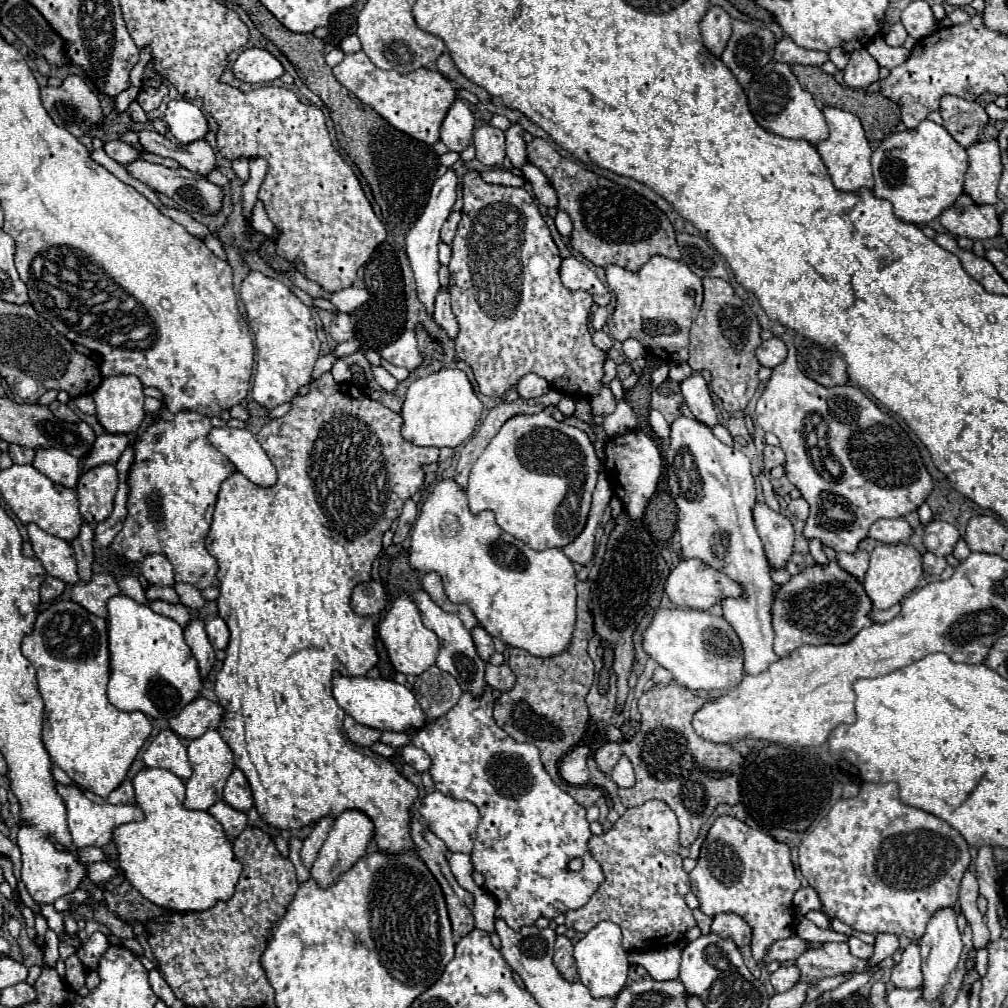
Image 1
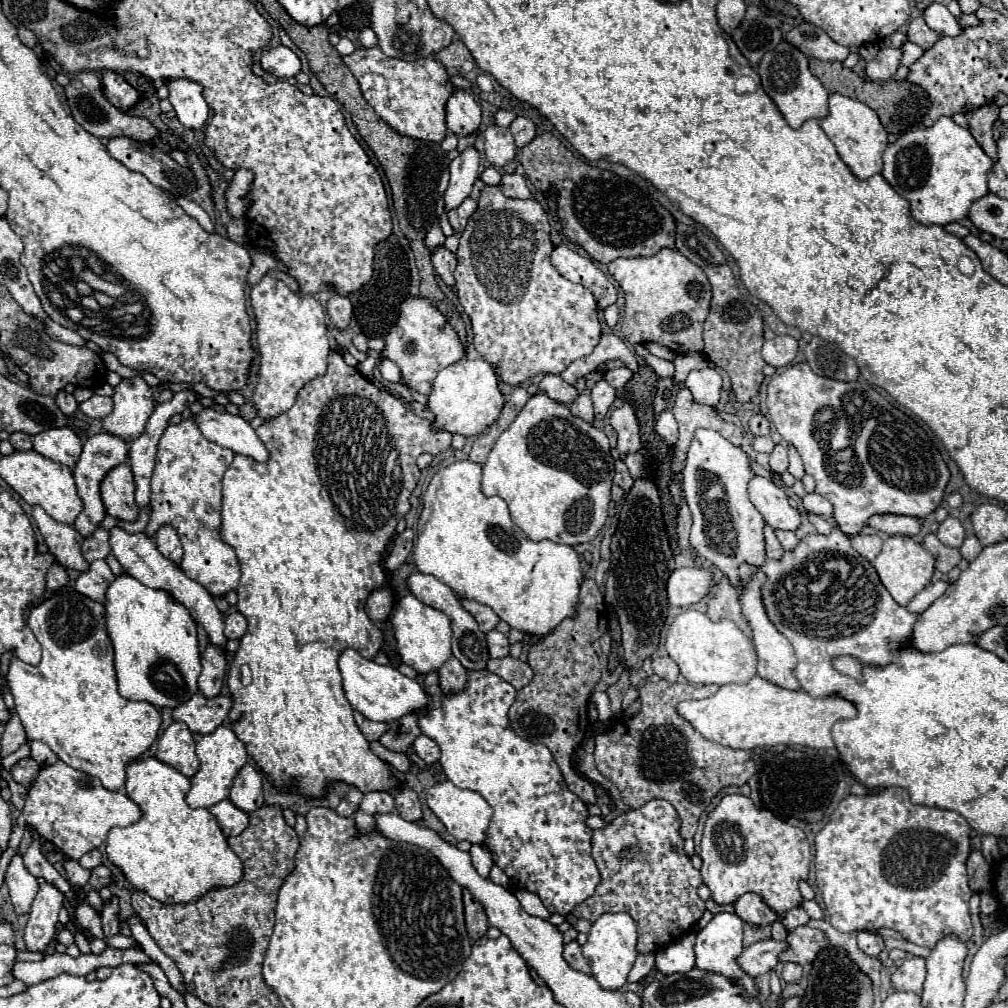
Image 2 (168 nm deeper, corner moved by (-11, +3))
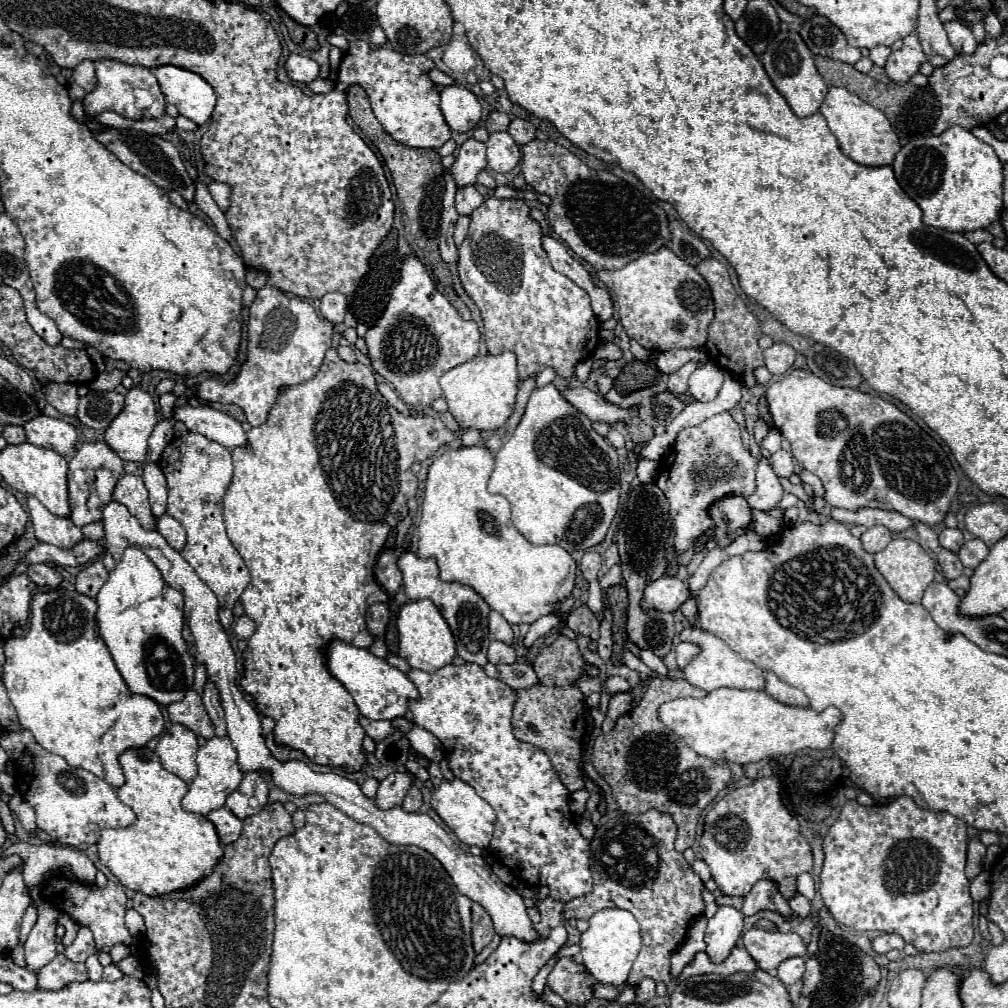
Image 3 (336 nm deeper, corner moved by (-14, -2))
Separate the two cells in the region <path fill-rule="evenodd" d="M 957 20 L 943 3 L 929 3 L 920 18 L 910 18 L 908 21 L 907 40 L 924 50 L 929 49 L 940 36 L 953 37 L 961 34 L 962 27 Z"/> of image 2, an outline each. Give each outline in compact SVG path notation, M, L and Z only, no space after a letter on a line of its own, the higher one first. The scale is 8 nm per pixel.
M932 2L923 10L922 19L927 27L940 36L957 36L961 34L962 27L957 18L949 12L943 3Z
M922 17L910 18L906 27L906 32L907 40L919 45L919 47L922 47L924 50L933 47L934 43L940 38L939 34L927 27Z

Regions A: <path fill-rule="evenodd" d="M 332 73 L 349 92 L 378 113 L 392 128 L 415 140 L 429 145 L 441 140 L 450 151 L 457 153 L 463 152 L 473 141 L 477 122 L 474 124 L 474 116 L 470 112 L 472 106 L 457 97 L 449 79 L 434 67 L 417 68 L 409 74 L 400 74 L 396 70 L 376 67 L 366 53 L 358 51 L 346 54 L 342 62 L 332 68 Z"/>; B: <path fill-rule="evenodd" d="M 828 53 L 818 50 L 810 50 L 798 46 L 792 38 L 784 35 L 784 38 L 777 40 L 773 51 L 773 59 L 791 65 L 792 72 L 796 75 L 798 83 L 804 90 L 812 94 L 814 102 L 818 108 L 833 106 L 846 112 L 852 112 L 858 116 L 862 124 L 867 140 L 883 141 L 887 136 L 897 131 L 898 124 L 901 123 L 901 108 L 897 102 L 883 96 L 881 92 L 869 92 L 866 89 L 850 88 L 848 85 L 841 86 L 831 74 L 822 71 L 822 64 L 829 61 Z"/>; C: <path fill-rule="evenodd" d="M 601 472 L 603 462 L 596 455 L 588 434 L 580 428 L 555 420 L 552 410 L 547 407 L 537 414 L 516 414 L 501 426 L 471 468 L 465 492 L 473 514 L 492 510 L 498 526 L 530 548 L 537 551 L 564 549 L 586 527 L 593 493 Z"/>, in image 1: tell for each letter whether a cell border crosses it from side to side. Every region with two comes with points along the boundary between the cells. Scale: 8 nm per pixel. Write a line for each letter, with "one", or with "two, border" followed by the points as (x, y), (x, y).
A: two, border (456, 96), (446, 110), (439, 125), (439, 139)
B: two, border (791, 65), (802, 63), (804, 65), (819, 66)
C: one

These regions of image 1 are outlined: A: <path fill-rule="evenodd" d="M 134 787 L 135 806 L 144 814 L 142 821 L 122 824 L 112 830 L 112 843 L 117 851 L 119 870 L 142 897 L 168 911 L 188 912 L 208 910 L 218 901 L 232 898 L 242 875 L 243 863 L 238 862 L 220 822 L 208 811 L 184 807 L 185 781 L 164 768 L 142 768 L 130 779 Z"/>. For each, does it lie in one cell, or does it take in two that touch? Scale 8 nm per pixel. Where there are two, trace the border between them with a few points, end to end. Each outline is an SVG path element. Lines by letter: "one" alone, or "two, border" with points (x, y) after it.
A: one

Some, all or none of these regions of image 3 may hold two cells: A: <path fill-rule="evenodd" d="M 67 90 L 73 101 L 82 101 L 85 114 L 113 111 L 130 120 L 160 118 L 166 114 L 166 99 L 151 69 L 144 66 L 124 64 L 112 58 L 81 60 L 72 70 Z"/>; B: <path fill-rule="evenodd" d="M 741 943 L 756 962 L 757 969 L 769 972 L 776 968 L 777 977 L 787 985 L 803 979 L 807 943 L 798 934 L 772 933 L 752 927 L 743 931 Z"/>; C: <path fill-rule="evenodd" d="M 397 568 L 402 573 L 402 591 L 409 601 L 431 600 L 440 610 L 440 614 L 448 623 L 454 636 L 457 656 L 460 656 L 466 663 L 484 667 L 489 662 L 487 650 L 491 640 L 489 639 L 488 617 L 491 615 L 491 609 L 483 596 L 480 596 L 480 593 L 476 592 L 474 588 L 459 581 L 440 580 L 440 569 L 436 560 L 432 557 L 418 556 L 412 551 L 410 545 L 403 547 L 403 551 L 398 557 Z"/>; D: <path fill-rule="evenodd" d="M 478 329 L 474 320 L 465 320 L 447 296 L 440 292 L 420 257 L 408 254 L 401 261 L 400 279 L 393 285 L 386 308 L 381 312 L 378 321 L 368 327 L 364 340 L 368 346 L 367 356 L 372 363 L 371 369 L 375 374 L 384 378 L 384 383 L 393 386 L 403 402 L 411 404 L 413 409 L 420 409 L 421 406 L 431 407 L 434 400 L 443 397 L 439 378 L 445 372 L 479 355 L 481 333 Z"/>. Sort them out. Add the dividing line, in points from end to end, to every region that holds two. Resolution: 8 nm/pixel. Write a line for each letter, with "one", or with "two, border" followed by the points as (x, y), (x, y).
A: two, border (93, 61), (96, 82), (82, 100)
B: two, border (803, 957), (799, 955), (787, 957), (777, 968)
C: one
D: one

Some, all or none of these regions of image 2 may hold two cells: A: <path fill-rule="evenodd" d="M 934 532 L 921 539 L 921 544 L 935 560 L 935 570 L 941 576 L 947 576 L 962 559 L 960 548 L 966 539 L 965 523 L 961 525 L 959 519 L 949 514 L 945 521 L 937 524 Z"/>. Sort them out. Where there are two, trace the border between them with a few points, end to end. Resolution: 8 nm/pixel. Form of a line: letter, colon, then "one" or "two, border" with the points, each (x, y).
A: two, border (934, 531), (935, 535), (942, 542), (959, 548)

